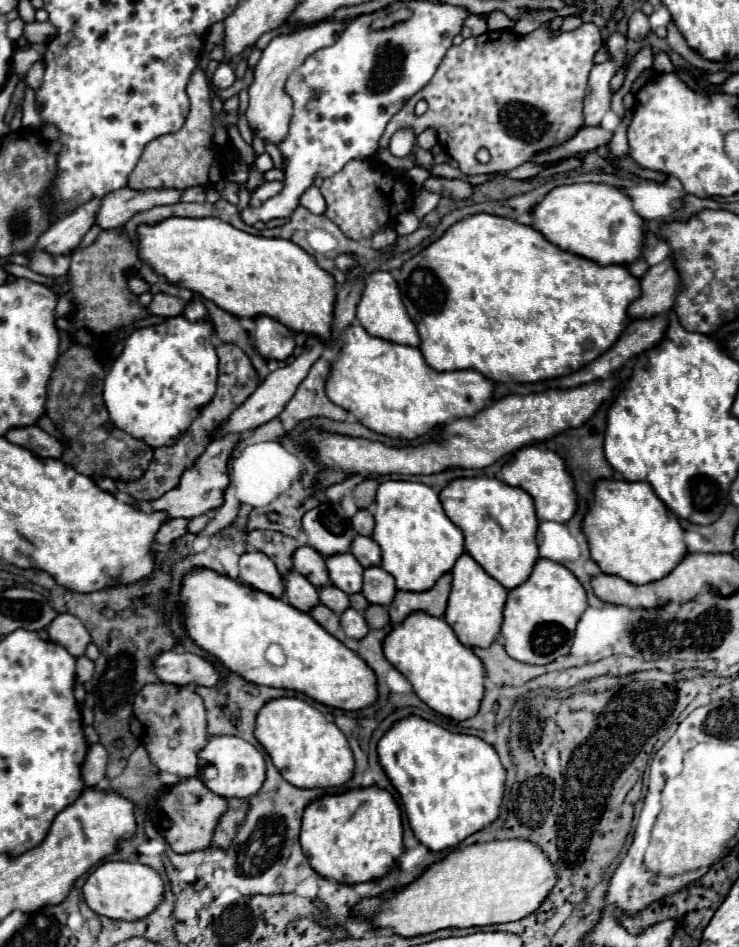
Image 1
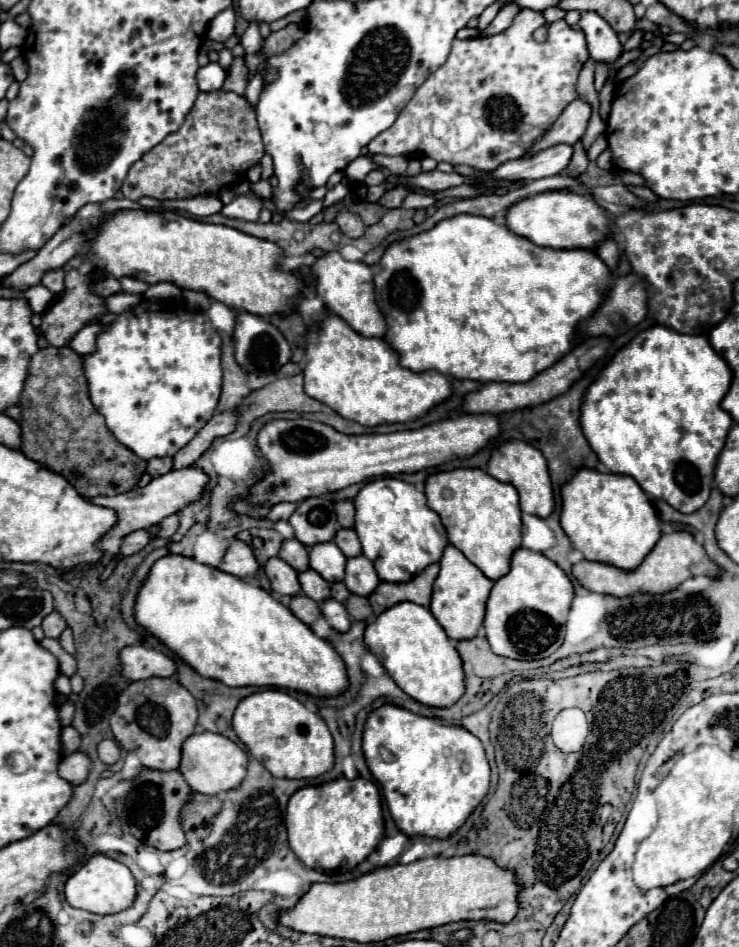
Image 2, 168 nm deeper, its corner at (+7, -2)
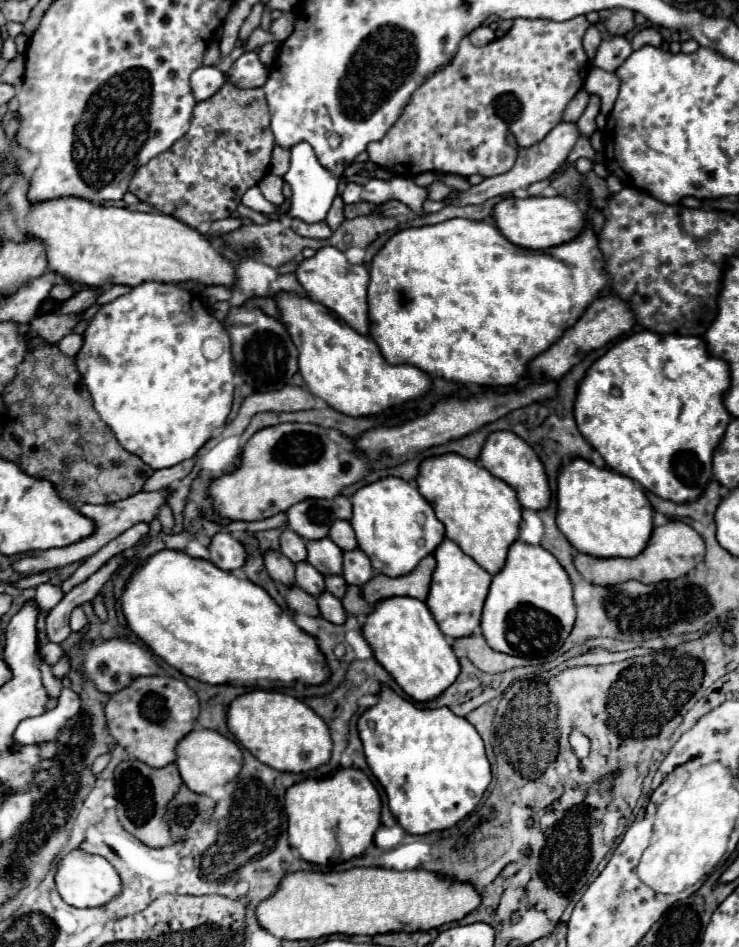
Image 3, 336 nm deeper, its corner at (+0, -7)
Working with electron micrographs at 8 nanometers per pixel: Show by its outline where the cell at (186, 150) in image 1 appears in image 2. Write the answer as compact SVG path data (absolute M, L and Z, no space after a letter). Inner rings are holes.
M218 90L218 92L200 92L194 108L186 116L182 128L170 136L166 136L158 146L146 152L138 162L132 164L128 176L122 184L122 192L130 200L138 200L142 196L150 196L156 200L184 200L194 196L216 196L220 188L226 188L238 182L252 166L260 162L264 156L264 144L256 122L256 112L252 104L234 92Z

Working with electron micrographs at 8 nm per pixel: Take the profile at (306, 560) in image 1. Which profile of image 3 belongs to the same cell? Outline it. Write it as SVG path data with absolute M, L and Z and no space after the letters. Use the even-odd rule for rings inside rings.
M285 529L281 535L281 553L287 559L291 559L293 563L301 563L307 559L305 541L297 533L293 533L291 529Z

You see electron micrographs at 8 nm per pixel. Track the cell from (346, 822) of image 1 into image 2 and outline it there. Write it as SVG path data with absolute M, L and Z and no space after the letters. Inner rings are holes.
M336 778L324 786L304 786L290 796L286 808L286 830L288 844L294 854L314 870L352 870L362 860L368 858L378 848L378 842L384 838L384 820L382 820L382 802L378 786L364 778Z

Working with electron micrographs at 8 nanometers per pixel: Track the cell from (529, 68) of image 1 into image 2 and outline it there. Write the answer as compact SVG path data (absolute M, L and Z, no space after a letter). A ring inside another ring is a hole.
M520 10L514 22L496 36L454 40L446 64L426 78L398 114L398 120L368 144L370 154L430 156L436 162L450 162L452 166L466 164L482 172L494 172L500 164L524 156L530 144L544 136L546 128L562 114L562 108L576 98L576 78L588 60L582 30L568 26L566 20L556 20L548 24L548 40L536 42L532 34L544 24L546 20L540 12Z

